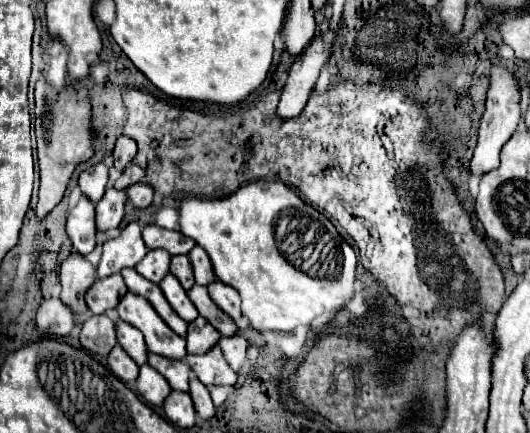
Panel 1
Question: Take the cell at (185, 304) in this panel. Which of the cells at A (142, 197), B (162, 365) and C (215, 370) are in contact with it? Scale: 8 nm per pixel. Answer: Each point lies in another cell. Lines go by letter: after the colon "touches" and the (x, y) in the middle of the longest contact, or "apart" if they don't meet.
A: apart
B: apart
C: apart

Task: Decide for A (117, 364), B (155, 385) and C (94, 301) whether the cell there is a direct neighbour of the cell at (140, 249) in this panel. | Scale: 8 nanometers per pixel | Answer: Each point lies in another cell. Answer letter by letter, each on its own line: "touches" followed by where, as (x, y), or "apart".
A: apart
B: apart
C: touches (110, 275)

